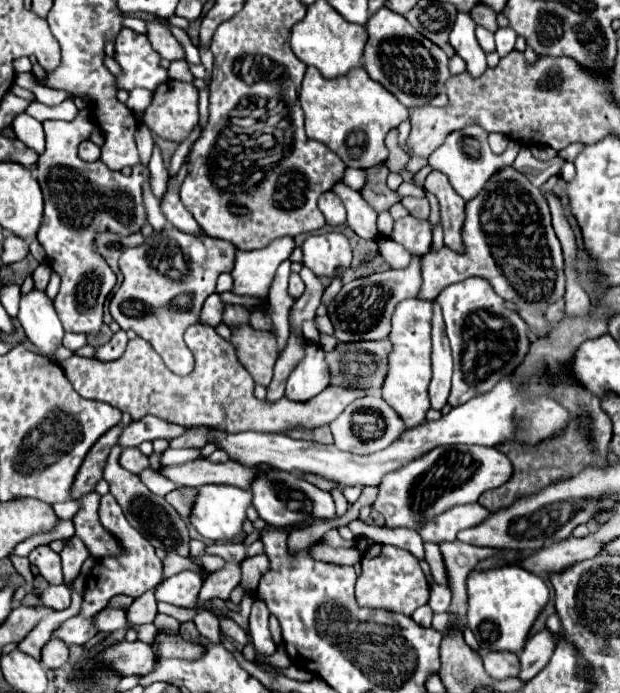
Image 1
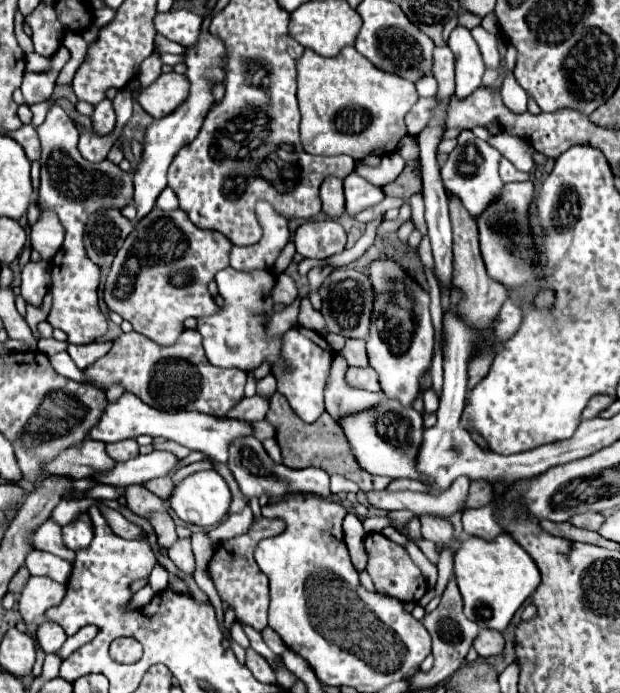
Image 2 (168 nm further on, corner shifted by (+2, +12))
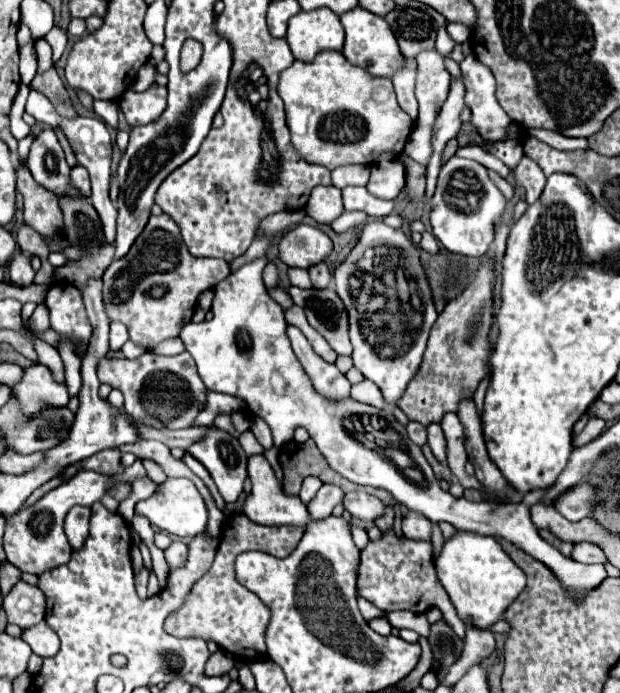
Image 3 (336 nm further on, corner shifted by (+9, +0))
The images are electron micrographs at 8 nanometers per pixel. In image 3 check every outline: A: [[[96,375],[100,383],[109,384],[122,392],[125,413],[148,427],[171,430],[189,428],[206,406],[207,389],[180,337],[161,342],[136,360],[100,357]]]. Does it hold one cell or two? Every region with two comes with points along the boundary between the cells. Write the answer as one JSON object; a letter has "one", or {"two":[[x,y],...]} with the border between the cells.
{"A":{"two":[[150,351],[158,355],[175,355],[184,352]]}}

